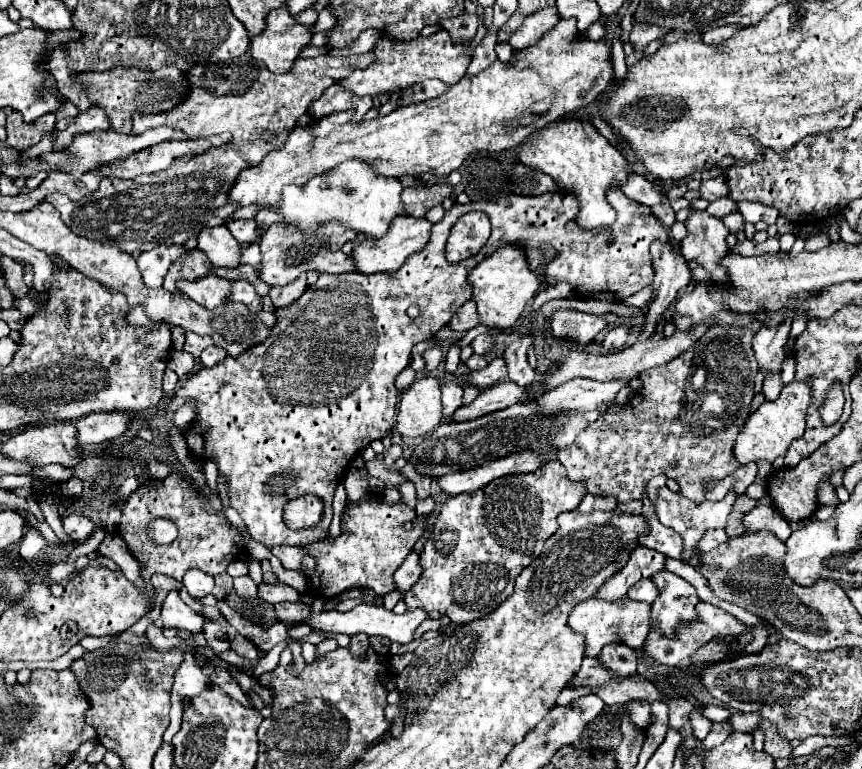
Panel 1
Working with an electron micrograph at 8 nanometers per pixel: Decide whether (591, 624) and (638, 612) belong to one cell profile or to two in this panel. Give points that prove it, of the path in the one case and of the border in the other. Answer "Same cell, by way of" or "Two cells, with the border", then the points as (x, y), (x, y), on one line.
Same cell, by way of (614, 615)

